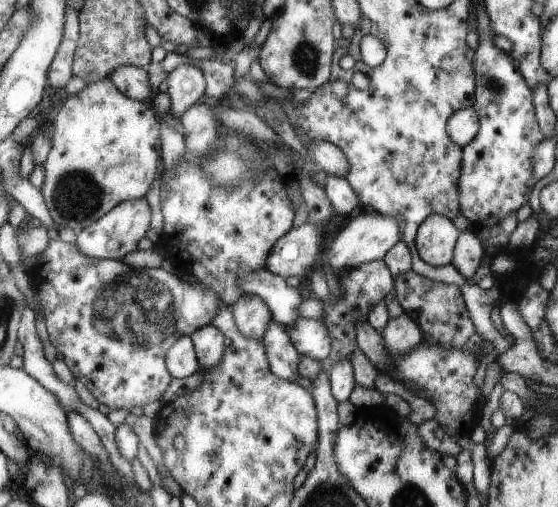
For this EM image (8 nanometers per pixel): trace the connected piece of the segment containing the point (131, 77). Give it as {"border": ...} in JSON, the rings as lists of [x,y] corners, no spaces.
{"border":[[[123,65],[115,68],[108,75],[109,80],[115,84],[115,88],[127,98],[137,101],[151,102],[156,92],[149,86],[149,76],[141,67]]]}

